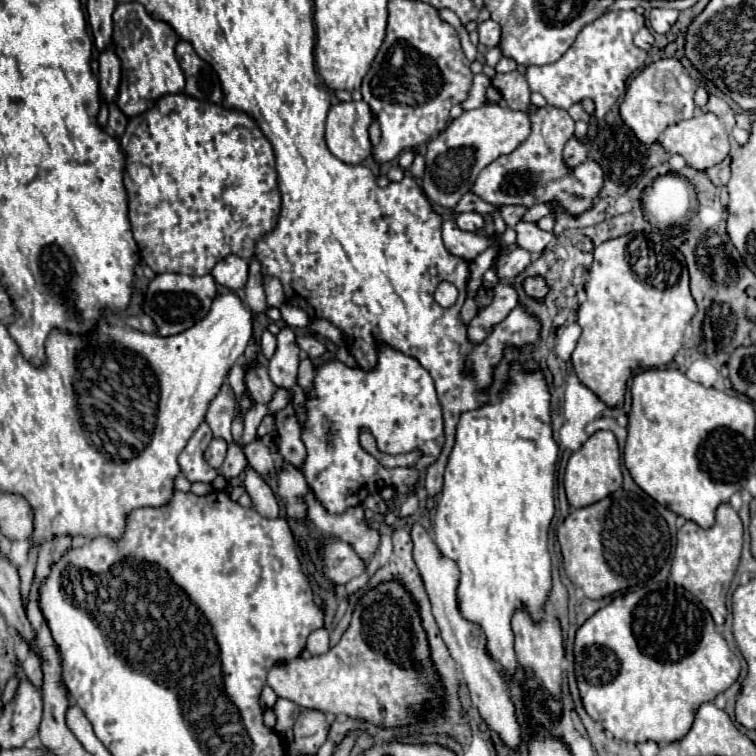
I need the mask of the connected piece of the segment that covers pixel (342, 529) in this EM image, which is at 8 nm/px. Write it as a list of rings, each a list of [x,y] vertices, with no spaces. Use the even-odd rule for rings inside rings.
[[[309,492],[305,500],[307,500],[307,518],[315,524],[315,528],[323,536],[347,540],[365,564],[371,560],[371,556],[379,546],[379,532],[363,524],[361,506],[349,508],[345,514],[329,514],[321,506],[321,502],[313,496],[313,492]]]

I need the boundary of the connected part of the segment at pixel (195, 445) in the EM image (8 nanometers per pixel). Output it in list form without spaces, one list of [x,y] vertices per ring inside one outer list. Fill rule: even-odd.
[[[203,422],[199,426],[199,430],[193,434],[193,438],[187,442],[185,450],[181,452],[179,456],[179,466],[181,466],[181,472],[189,478],[189,482],[207,482],[211,484],[217,476],[217,470],[211,468],[207,462],[205,462],[205,448],[209,446],[213,434],[207,426],[207,422]]]

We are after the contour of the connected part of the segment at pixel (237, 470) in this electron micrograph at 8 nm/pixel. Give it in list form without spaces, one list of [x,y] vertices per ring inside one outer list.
[[[231,442],[227,458],[225,458],[219,474],[227,476],[227,478],[235,478],[245,470],[245,466],[247,466],[247,458],[243,454],[243,446],[239,442]]]

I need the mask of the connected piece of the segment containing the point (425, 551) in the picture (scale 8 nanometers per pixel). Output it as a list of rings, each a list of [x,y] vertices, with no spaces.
[[[415,524],[411,528],[411,538],[413,538],[413,544],[415,544],[413,556],[415,556],[415,562],[417,562],[417,568],[419,568],[421,576],[423,576],[427,594],[431,598],[433,616],[435,616],[435,620],[439,624],[441,638],[447,644],[451,658],[463,670],[463,680],[465,680],[465,684],[469,688],[471,700],[479,708],[479,714],[487,722],[487,726],[505,742],[507,748],[517,752],[519,746],[523,744],[523,726],[521,726],[521,722],[517,718],[517,710],[515,710],[515,706],[511,702],[509,690],[507,690],[507,686],[505,686],[505,682],[501,678],[499,666],[497,666],[497,662],[485,650],[487,642],[485,642],[483,630],[477,624],[467,622],[459,614],[459,608],[457,608],[457,582],[459,582],[457,564],[453,560],[445,558],[439,552],[439,548],[435,546],[435,542],[431,540],[431,536],[425,532],[423,526]]]

